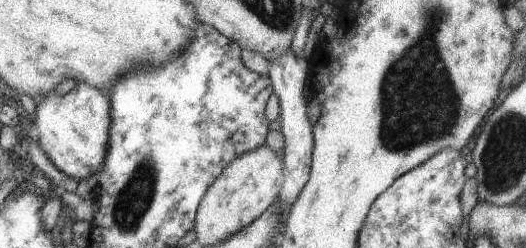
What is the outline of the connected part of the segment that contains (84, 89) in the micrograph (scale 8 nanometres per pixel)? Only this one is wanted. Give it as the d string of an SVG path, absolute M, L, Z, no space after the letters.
M76 82L63 97L51 92L36 104L35 114L30 120L35 139L42 143L48 159L70 178L88 179L90 175L98 175L104 167L113 124L108 94L87 83Z

